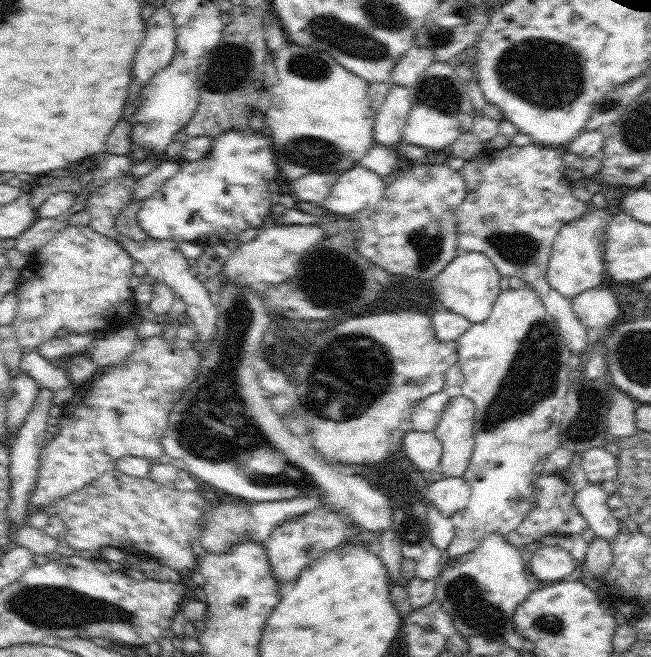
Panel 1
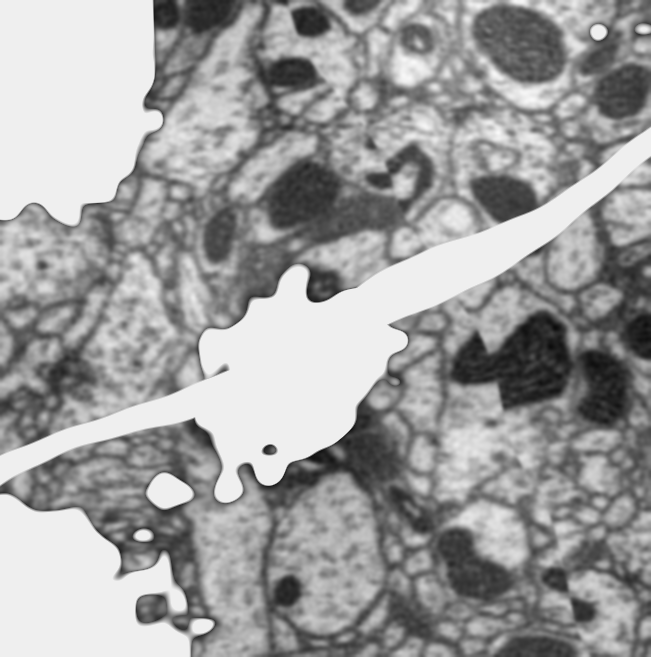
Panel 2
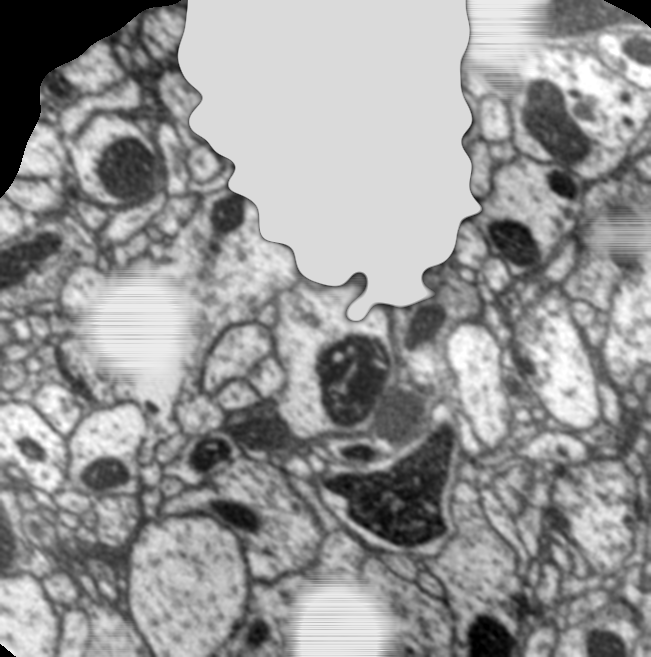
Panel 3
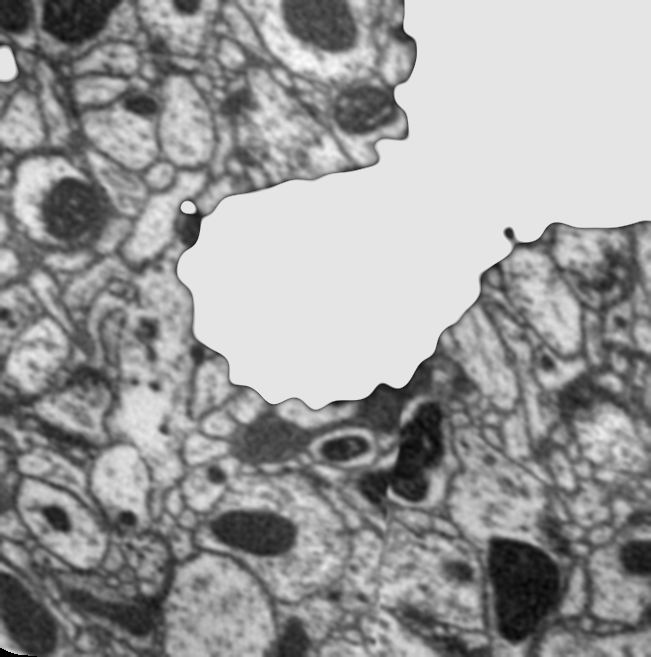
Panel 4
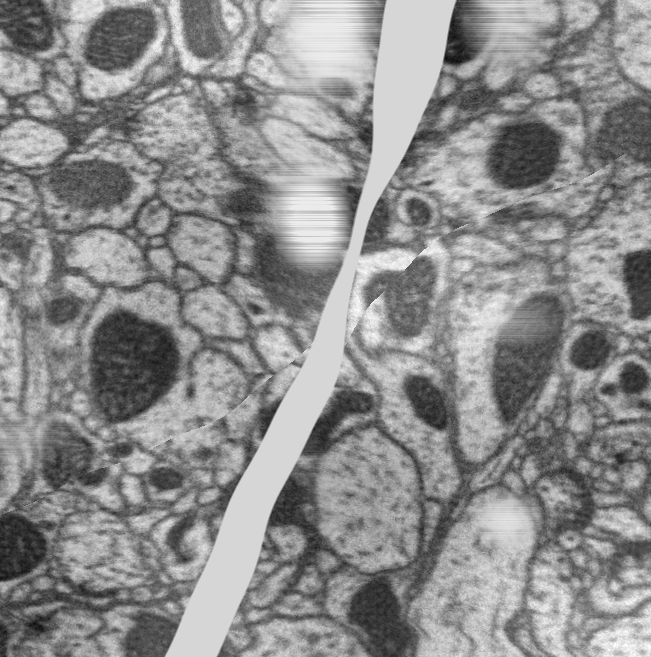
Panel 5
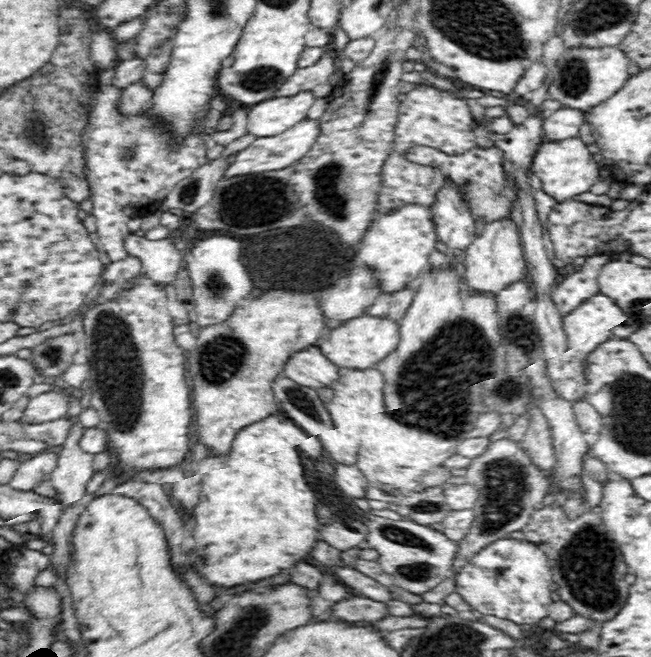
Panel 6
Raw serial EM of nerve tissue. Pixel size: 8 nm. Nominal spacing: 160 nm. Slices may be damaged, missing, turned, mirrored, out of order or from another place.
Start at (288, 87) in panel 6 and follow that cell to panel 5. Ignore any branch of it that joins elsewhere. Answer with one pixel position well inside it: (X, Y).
(263, 65)

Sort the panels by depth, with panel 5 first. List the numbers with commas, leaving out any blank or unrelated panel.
5, 6, 2, 1, 3, 4

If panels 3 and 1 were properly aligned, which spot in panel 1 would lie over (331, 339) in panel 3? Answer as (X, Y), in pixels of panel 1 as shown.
(406, 357)

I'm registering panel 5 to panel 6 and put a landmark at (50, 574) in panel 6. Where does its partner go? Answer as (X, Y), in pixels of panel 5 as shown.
(542, 567)

